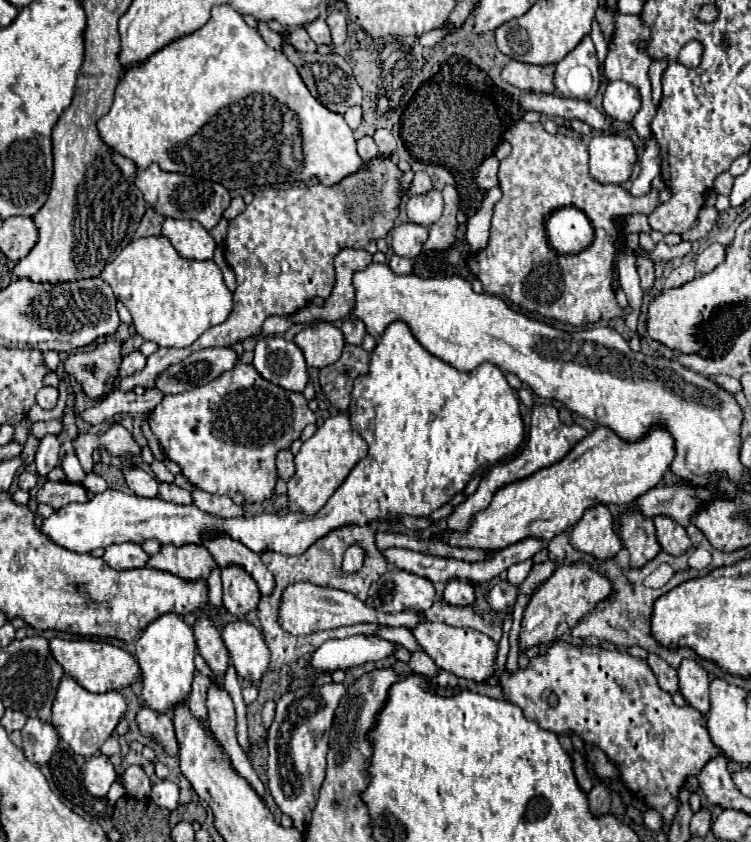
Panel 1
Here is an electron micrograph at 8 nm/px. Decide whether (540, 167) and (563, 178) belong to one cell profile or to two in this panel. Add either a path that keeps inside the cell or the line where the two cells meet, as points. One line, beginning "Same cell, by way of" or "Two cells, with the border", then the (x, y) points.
Same cell, by way of (552, 168)

